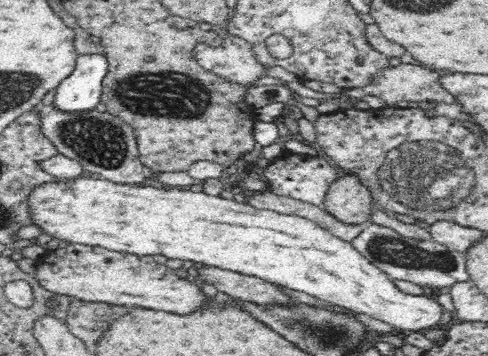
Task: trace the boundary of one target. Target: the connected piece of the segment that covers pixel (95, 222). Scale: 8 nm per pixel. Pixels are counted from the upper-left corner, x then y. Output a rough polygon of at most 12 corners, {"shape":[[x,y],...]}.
{"shape":[[83,175],[27,192],[53,242],[257,277],[398,332],[435,328],[313,221]]}

